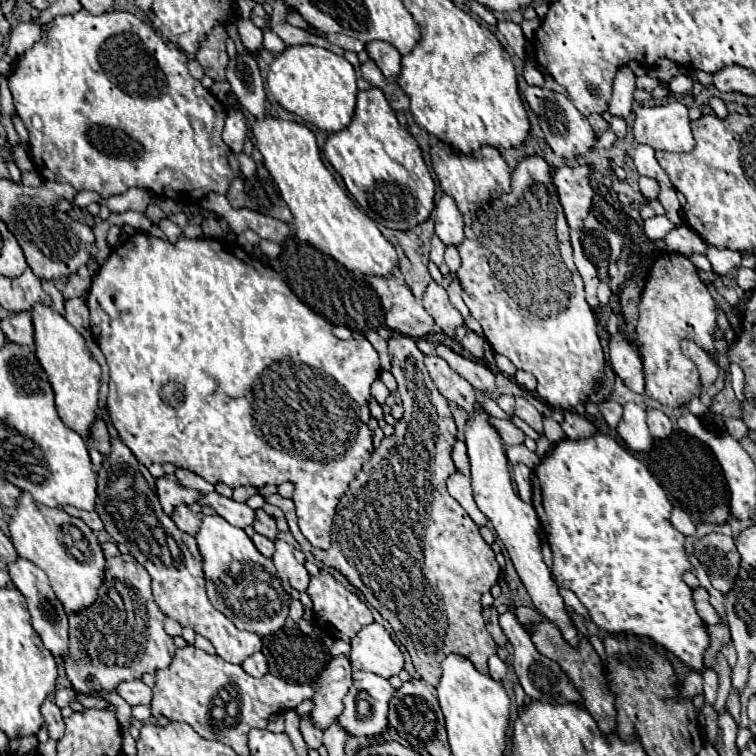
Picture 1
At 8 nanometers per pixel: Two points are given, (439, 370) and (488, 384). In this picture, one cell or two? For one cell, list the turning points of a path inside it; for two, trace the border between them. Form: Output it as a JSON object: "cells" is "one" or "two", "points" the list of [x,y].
{"cells":"two","points":[[437,355],[443,358],[452,370],[455,370],[464,380],[467,380],[478,393]]}

